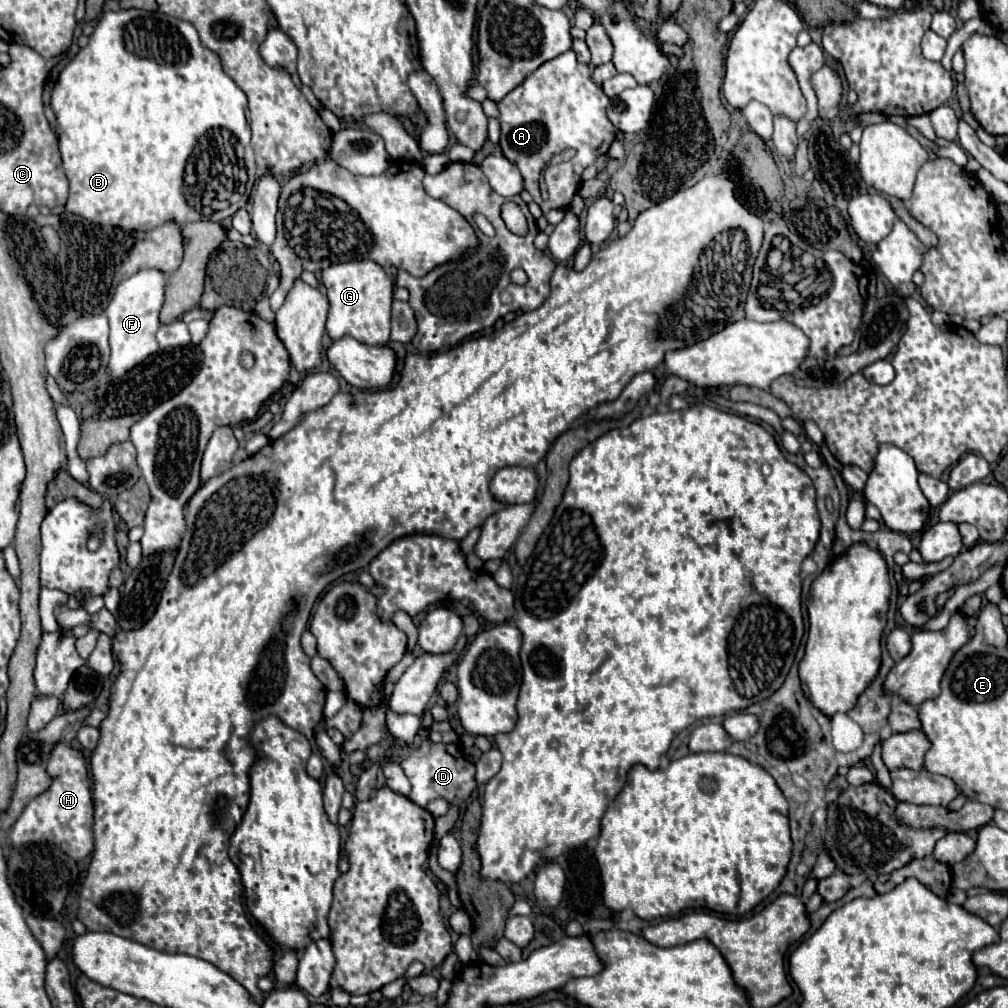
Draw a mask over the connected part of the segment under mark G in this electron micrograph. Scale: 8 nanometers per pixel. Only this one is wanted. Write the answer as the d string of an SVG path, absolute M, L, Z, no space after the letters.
M351 260L323 270L323 286L329 298L327 332L333 340L351 336L363 344L385 344L389 340L393 280L373 260Z

